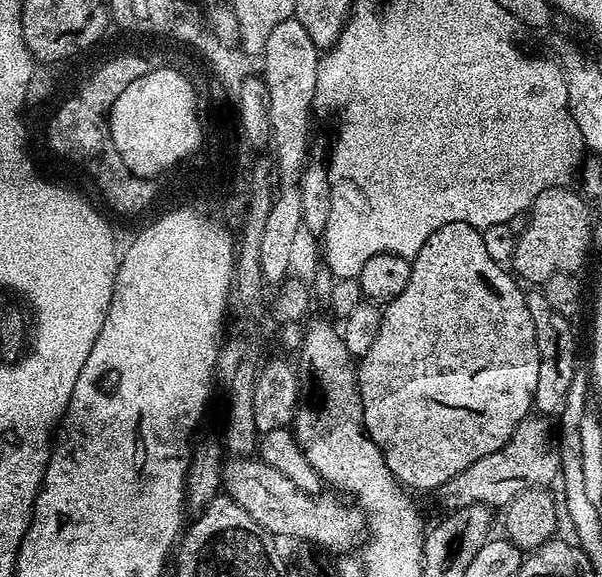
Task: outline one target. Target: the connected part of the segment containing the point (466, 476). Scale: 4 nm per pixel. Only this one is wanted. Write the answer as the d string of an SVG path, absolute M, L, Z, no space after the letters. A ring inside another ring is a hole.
M543 417L522 419L504 447L489 453L481 461L473 461L473 465L443 484L441 494L447 509L464 507L470 503L486 503L498 509L510 503L513 496L527 487L550 484L550 479L560 474L559 453L553 442L552 424L550 427L546 422L548 420Z

